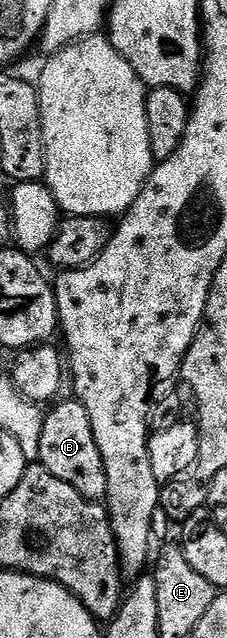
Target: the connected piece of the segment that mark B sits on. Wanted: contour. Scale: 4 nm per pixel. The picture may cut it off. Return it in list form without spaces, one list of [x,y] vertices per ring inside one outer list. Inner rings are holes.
[[[76,399],[60,401],[52,406],[53,410],[45,413],[37,461],[47,471],[51,471],[55,479],[71,483],[79,495],[89,501],[101,501],[107,491],[107,473],[103,467],[103,457],[99,455],[99,445],[95,443],[95,433],[91,431],[87,407],[83,407],[83,403]]]

